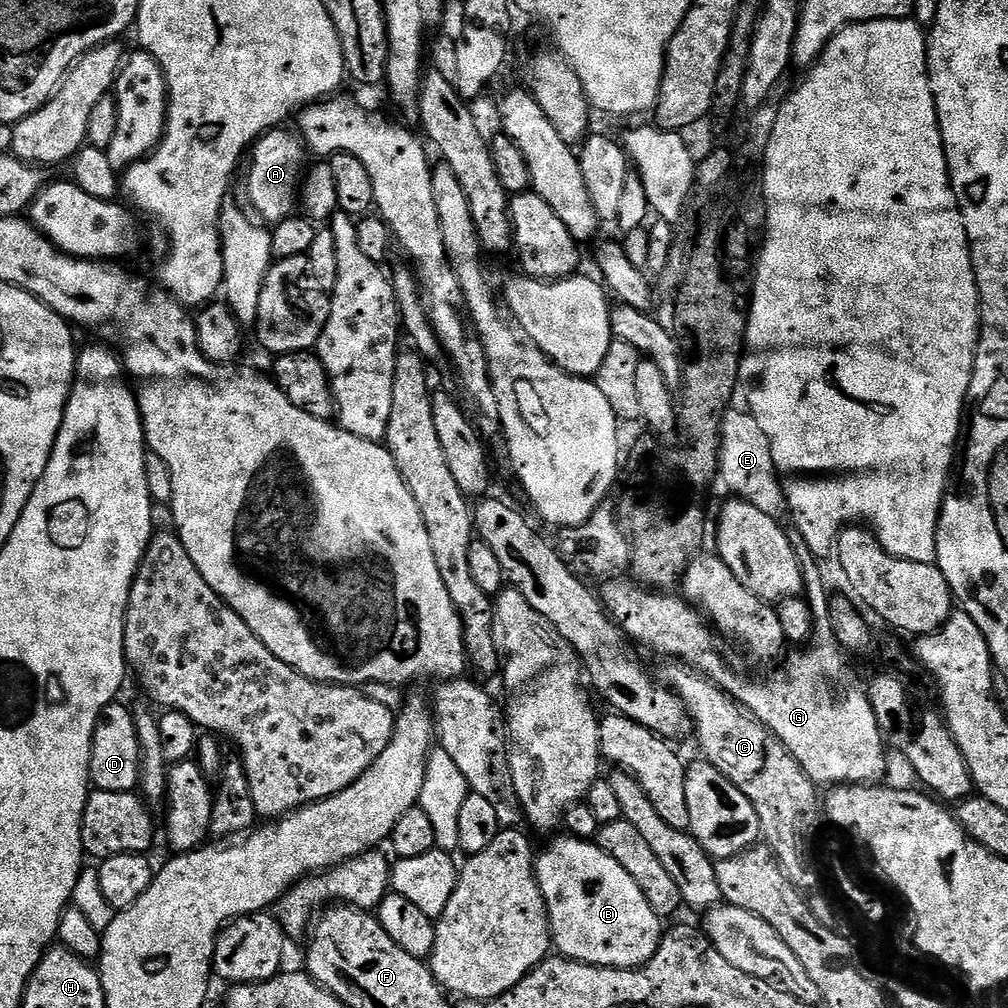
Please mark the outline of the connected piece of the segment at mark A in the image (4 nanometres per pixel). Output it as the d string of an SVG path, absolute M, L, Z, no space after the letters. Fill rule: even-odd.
M269 130L256 141L248 164L248 200L251 211L265 225L271 226L293 215L298 208L298 193L306 172L306 149L297 133Z

